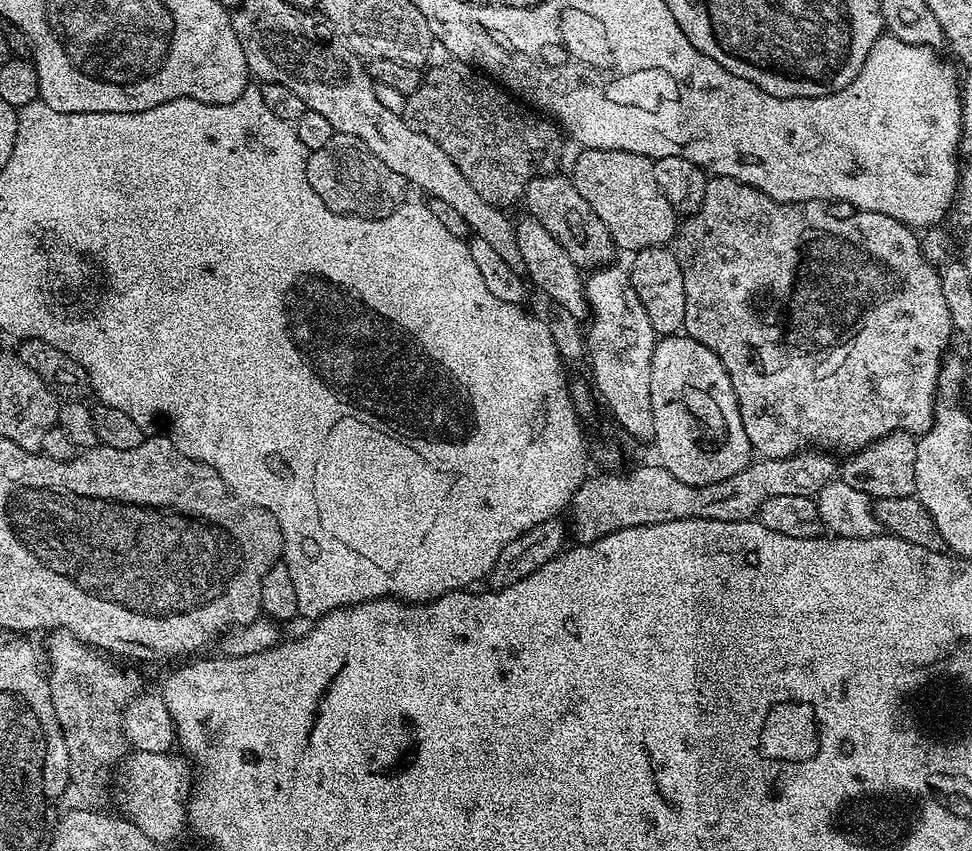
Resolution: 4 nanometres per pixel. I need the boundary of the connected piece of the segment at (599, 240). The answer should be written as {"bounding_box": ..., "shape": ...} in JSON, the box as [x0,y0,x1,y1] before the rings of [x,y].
{"bounding_box":[522,175,618,270],"shape":[[[536,175],[524,191],[522,200],[523,203],[528,203],[527,211],[530,215],[542,222],[542,226],[546,226],[550,234],[554,234],[562,250],[570,254],[570,258],[580,269],[595,270],[613,263],[612,255],[617,255],[618,249],[610,238],[610,230],[606,230],[602,218],[598,218],[598,214],[590,210],[590,202],[586,202],[582,194],[578,194],[567,175]]]}

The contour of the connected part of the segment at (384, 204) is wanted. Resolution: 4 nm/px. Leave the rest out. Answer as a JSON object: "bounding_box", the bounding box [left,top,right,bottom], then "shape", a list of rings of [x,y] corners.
{"bounding_box":[306,132,406,220],"shape":[[[336,132],[322,150],[308,153],[306,178],[314,186],[314,194],[330,210],[340,212],[349,218],[365,220],[386,220],[388,215],[405,203],[406,182],[402,174],[394,174],[378,154],[374,154],[358,138]]]}

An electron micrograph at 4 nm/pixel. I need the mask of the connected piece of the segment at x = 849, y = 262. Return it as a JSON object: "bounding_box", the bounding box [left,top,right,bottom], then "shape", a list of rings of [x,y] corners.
{"bounding_box":[674,176,954,460],"shape":[[[712,176],[709,179],[708,185],[706,186],[706,198],[702,198],[702,206],[698,206],[698,210],[691,213],[685,220],[688,221],[685,224],[683,221],[677,227],[674,237],[674,251],[680,263],[682,282],[686,290],[686,318],[684,319],[683,331],[690,338],[694,338],[700,342],[702,346],[710,349],[722,362],[726,374],[730,376],[730,386],[734,386],[734,394],[736,395],[738,410],[742,418],[742,430],[746,430],[746,438],[750,442],[753,453],[759,454],[765,460],[773,460],[774,458],[795,456],[815,446],[817,449],[831,450],[833,453],[844,452],[843,454],[851,454],[853,452],[861,452],[867,444],[872,444],[875,440],[883,436],[889,436],[892,432],[923,434],[930,430],[930,426],[936,417],[940,368],[944,365],[944,357],[949,351],[948,343],[951,342],[952,336],[954,337],[954,329],[952,319],[950,318],[950,306],[946,306],[946,294],[943,293],[940,272],[937,269],[932,269],[935,268],[933,261],[925,256],[921,237],[913,229],[902,222],[898,222],[894,218],[890,218],[886,214],[874,214],[873,212],[853,210],[846,204],[837,204],[822,200],[807,200],[801,204],[783,204],[766,194],[762,194],[762,190],[758,190],[754,186],[743,184],[734,178],[726,178],[725,176]]]}

